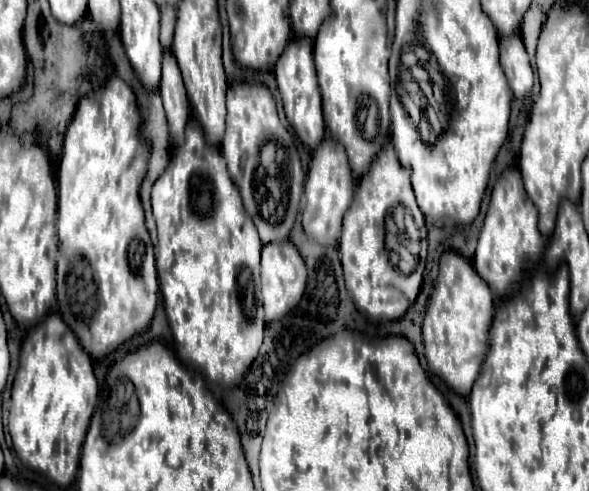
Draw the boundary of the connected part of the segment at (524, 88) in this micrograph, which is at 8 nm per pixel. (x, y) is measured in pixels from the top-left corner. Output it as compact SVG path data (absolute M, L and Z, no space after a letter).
M517 34L499 38L499 58L511 92L517 98L525 96L533 86L533 70L525 46Z

